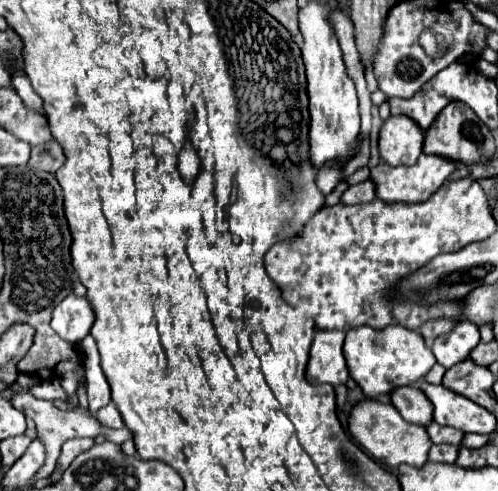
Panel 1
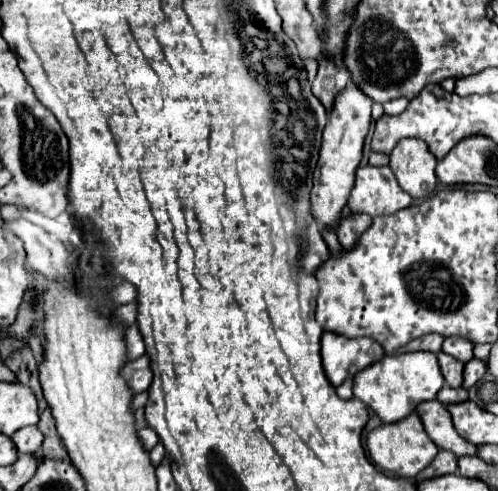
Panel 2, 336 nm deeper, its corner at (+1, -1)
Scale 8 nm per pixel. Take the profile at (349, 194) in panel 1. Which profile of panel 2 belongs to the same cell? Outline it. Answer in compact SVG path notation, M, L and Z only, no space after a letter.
M354 213L352 217L342 217L338 225L338 241L342 243L342 247L352 249L354 241L358 241L358 237L370 227L370 221L372 221L370 215L360 213Z

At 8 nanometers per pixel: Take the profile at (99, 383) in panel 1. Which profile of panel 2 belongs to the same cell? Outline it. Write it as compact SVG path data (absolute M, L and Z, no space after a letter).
M136 323L130 325L128 331L126 331L126 347L128 347L128 359L130 361L134 361L136 357L144 355L144 351L146 351L142 335L140 335L140 329L136 327Z

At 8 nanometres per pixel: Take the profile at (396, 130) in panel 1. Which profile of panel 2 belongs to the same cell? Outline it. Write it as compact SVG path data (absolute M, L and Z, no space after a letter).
M402 139L390 155L390 169L400 187L416 201L426 199L436 189L436 163L422 139Z

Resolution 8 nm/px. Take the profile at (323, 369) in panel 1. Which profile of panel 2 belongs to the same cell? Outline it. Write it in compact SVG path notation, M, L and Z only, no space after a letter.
M326 331L322 335L322 361L324 371L334 387L342 385L346 377L354 377L374 361L384 357L382 345L370 337L342 337Z

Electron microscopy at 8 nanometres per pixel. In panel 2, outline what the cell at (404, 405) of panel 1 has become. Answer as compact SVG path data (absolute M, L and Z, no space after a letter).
M434 399L434 401L426 401L426 403L418 405L416 413L420 415L428 437L430 437L440 449L452 451L456 457L476 455L476 453L478 453L476 445L466 443L466 439L462 439L462 437L456 433L454 425L452 425L450 411L446 409L446 405L438 403L436 399Z

